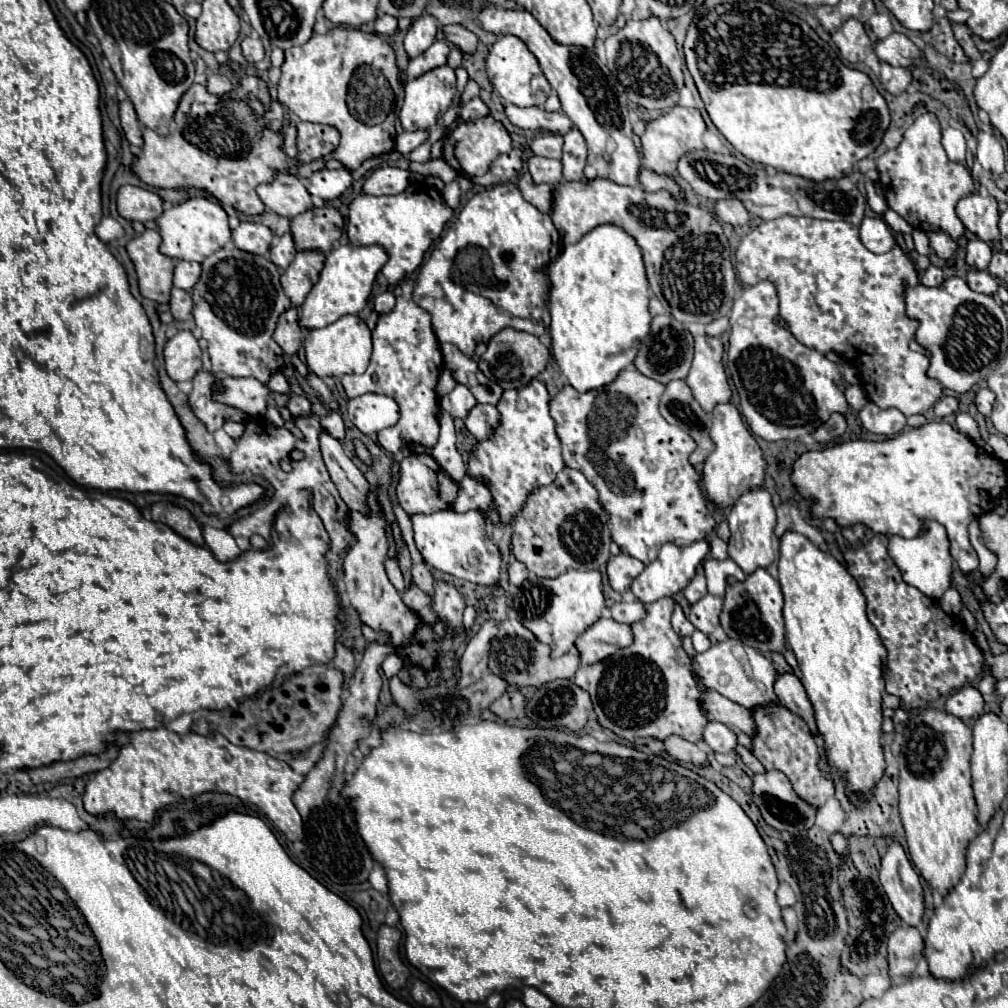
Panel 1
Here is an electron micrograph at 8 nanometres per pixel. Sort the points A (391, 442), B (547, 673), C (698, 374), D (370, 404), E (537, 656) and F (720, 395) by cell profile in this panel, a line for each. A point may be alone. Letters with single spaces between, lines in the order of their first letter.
A
B E
C F
D

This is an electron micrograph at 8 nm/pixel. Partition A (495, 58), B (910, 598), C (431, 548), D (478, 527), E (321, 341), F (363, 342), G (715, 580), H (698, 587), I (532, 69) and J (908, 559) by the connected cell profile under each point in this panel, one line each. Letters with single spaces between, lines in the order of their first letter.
A I
B
C D
E F
G
H
J

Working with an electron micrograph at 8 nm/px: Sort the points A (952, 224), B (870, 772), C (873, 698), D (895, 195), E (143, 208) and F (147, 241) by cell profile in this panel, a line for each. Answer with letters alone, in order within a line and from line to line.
A D
B C
E
F

